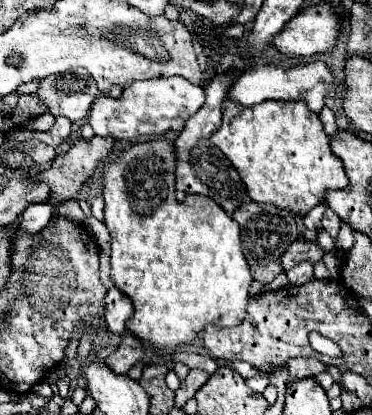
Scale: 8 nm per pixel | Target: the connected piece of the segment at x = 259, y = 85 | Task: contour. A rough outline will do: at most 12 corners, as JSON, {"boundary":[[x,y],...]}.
{"boundary":[[321,61],[241,73],[227,99],[251,107],[305,101],[319,113],[333,87]]}

